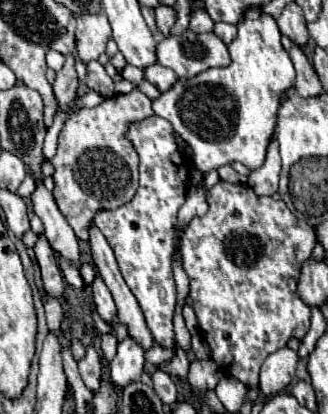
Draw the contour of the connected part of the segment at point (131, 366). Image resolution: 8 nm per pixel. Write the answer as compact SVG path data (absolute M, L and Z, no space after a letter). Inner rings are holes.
M126 337L118 345L116 357L110 361L110 381L116 389L124 389L126 385L140 381L144 367L144 351L130 337Z

